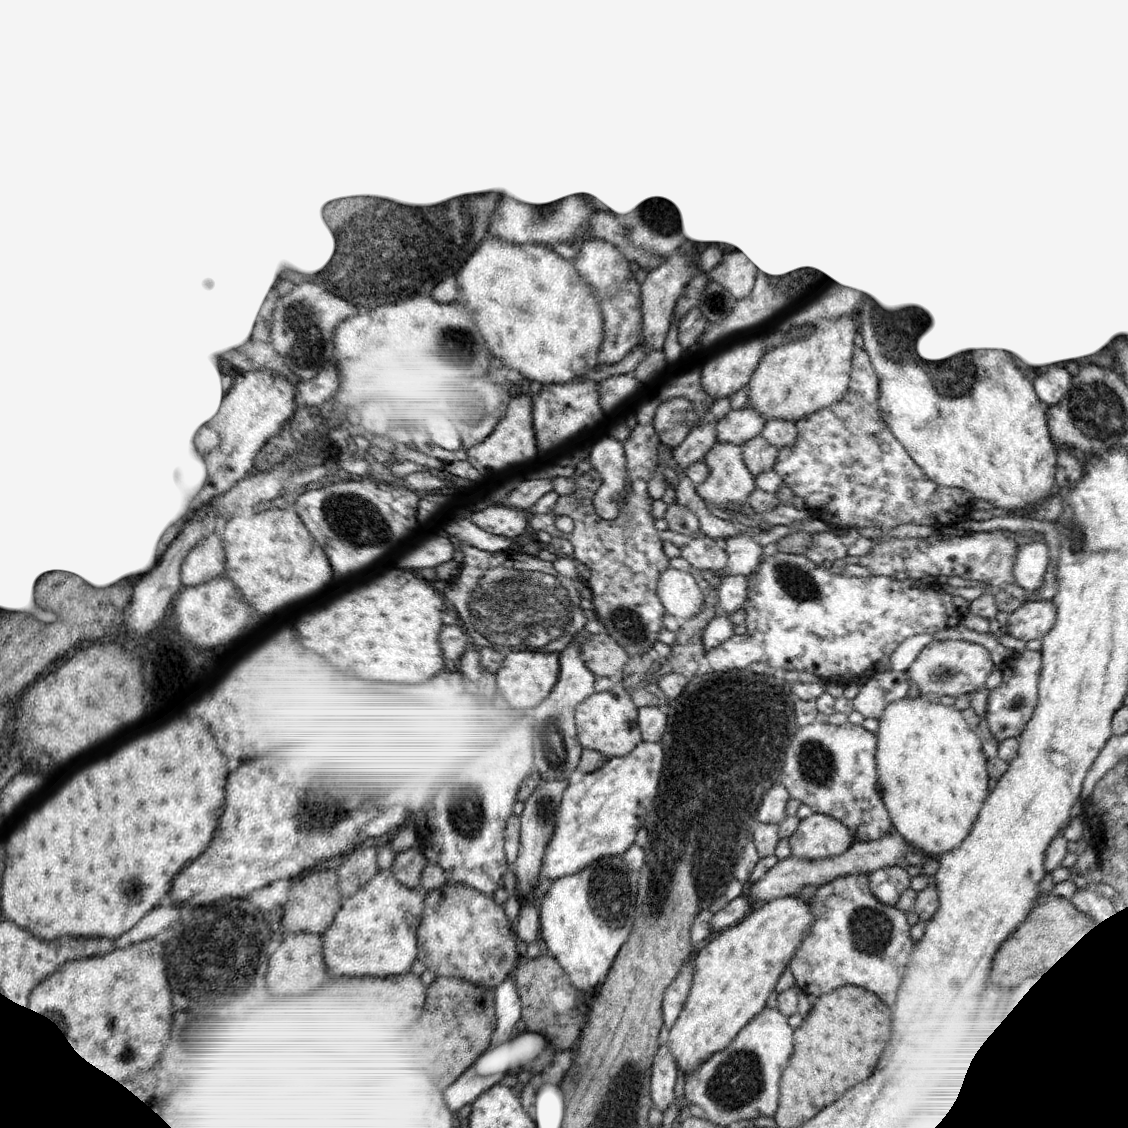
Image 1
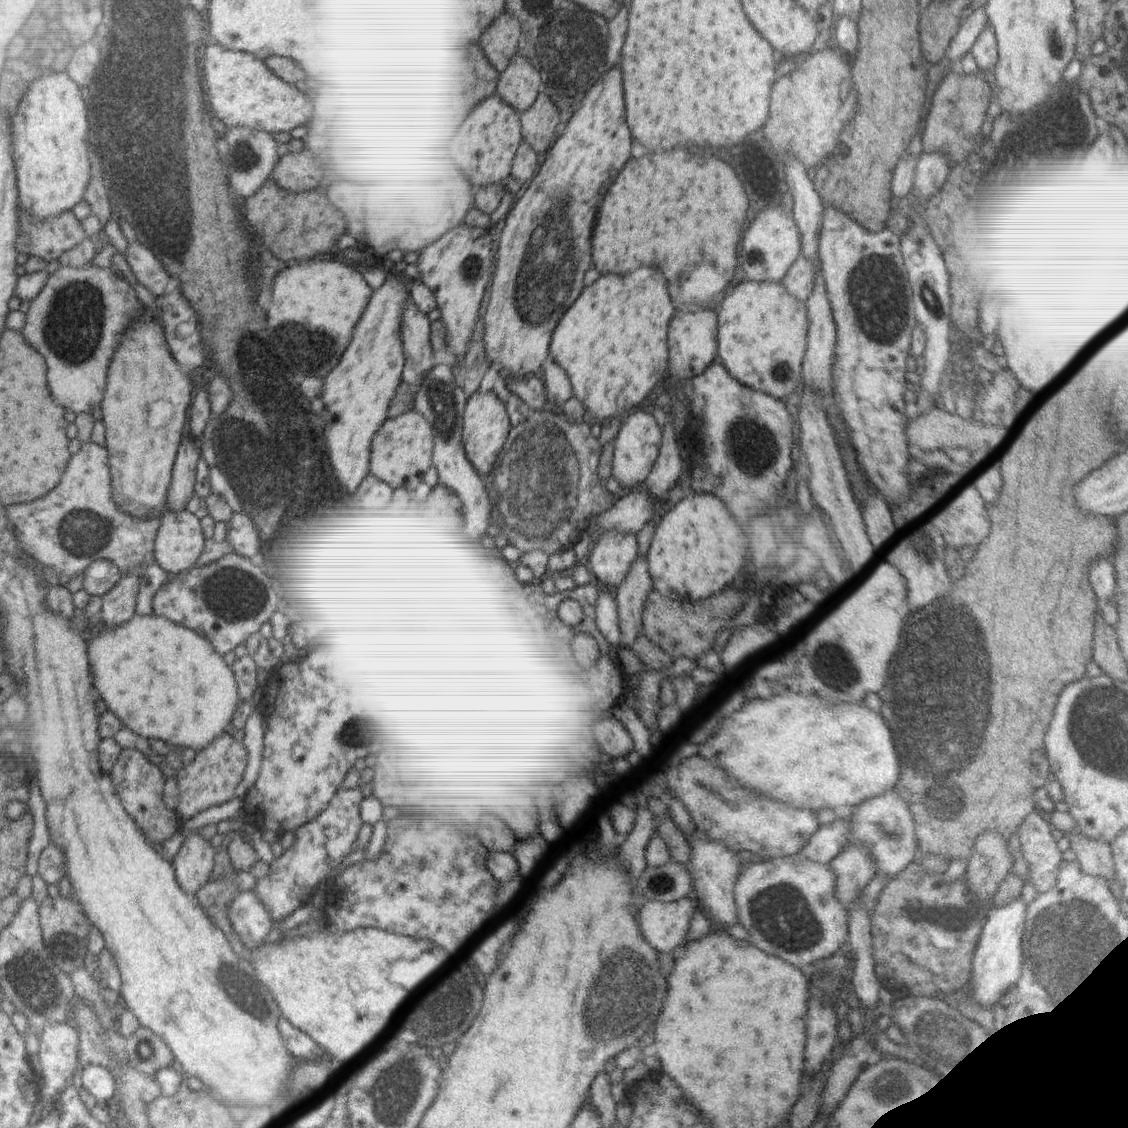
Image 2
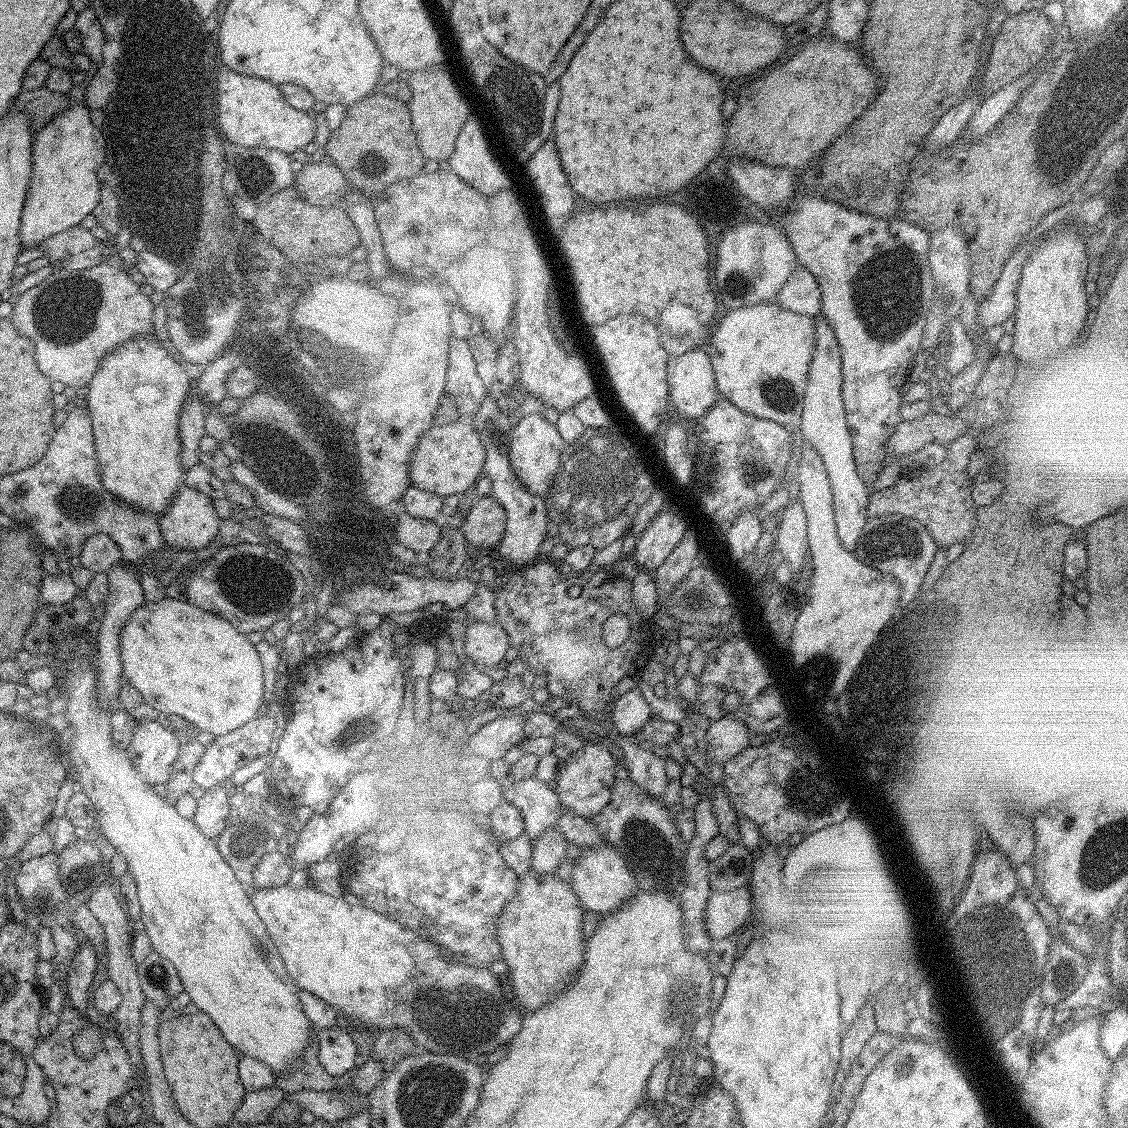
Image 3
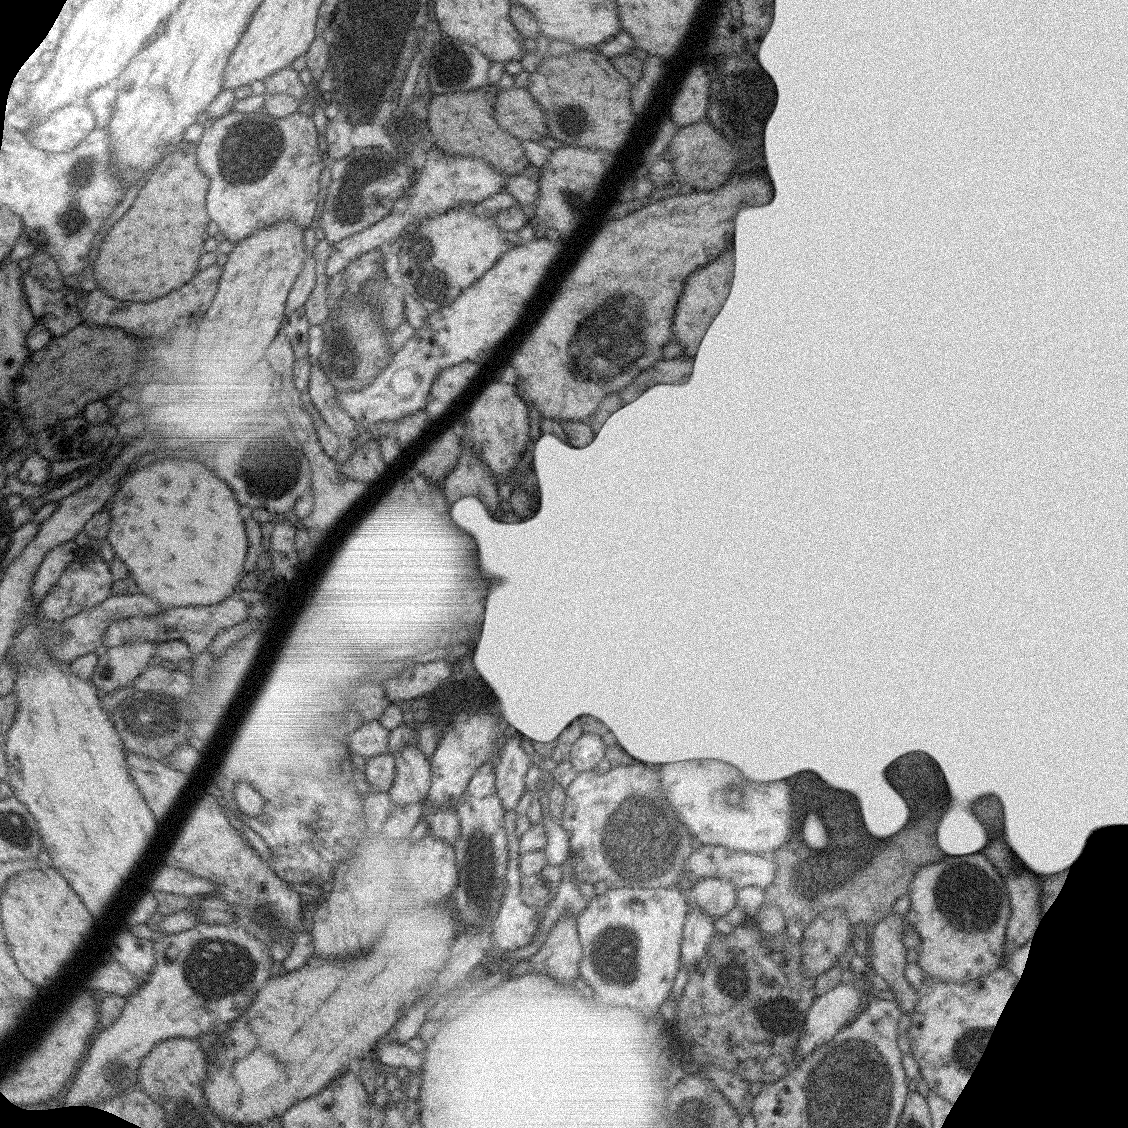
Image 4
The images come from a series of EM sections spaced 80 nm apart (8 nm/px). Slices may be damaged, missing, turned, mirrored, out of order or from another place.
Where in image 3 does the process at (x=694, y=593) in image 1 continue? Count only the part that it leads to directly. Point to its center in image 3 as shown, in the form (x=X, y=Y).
(x=487, y=645)

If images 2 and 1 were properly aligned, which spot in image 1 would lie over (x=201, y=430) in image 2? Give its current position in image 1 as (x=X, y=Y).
(x=723, y=905)

